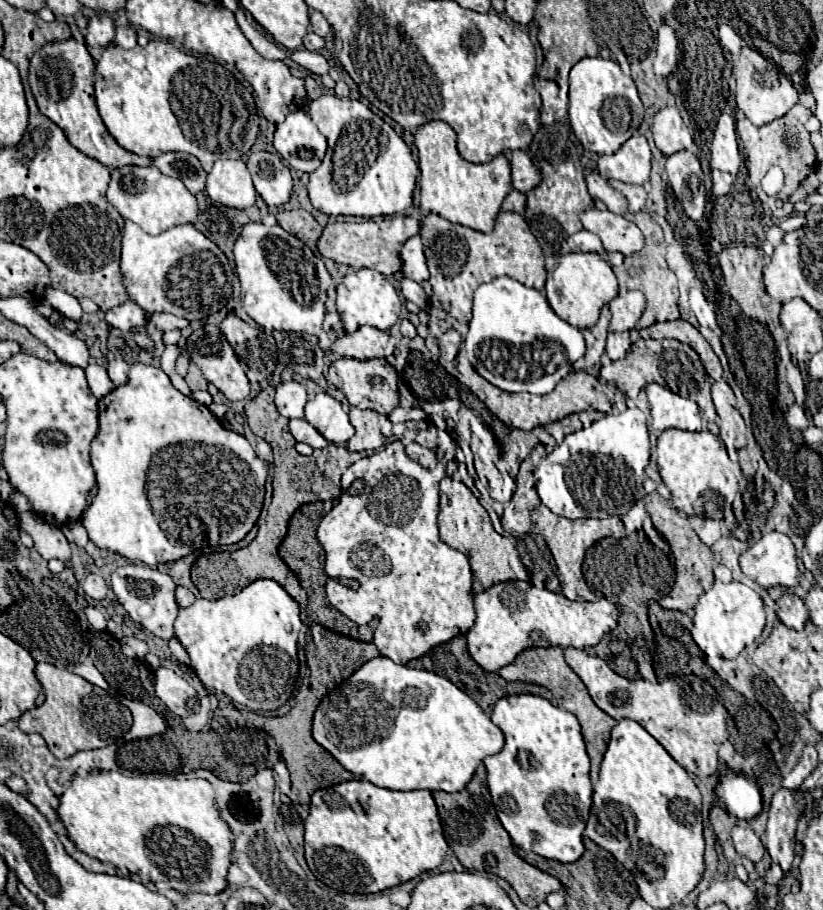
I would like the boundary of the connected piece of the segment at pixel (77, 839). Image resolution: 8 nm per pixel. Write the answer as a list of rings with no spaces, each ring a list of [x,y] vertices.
[[[95,770],[87,776],[75,774],[71,784],[59,796],[57,816],[77,850],[101,862],[109,862],[115,868],[127,868],[137,876],[149,876],[153,882],[167,882],[179,892],[217,894],[227,886],[225,874],[231,864],[231,832],[229,826],[219,818],[213,788],[207,780],[177,780],[175,776],[159,772],[123,776],[119,772]]]

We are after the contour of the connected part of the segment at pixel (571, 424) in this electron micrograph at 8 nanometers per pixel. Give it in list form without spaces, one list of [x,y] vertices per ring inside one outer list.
[[[576,413],[566,416],[559,421],[553,422],[549,424],[549,426],[545,426],[548,431],[547,434],[549,434],[553,440],[556,440],[555,444],[553,444],[553,448],[545,446],[547,453],[552,452],[557,443],[561,443],[564,440],[565,436],[582,429],[582,427],[582,423],[579,419],[578,414]]]

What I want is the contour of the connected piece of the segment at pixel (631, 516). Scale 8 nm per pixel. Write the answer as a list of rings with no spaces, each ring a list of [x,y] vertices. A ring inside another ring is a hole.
[[[638,500],[634,506],[621,518],[626,531],[630,536],[637,531],[643,530],[644,526],[653,526],[642,500]],[[637,528],[637,530],[635,530]]]

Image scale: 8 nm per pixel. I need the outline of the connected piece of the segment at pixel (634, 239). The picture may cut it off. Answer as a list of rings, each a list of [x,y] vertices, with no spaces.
[[[595,206],[581,212],[581,224],[585,230],[597,234],[603,242],[603,248],[607,252],[621,252],[621,254],[633,254],[643,248],[643,234],[641,230],[625,220],[619,214],[613,214],[609,210],[597,210]]]

